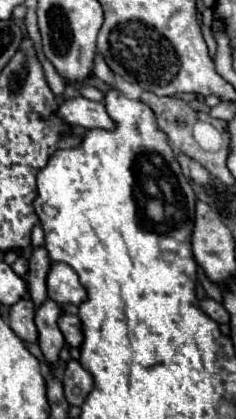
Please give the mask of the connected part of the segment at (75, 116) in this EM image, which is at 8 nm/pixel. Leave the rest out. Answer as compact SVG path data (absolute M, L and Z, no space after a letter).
M85 97L63 99L59 103L59 115L73 127L107 127L107 131L111 131L111 117L107 115L107 111L103 111L103 103L95 103Z

